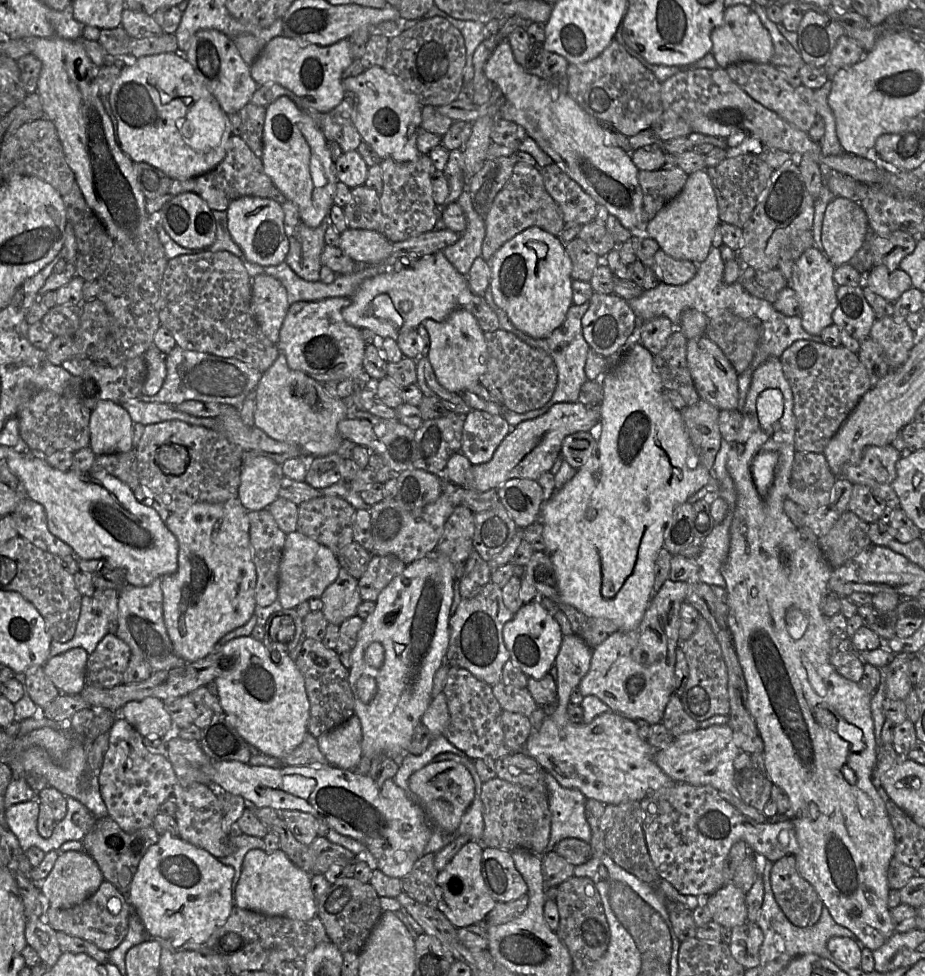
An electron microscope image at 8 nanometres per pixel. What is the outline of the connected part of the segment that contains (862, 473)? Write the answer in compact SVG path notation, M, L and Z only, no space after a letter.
M892 444L885 446L869 446L865 448L861 461L856 465L845 466L839 478L849 480L853 485L861 484L870 488L877 496L883 499L887 506L893 509L900 508L899 498L892 487L896 478L896 463L903 456Z

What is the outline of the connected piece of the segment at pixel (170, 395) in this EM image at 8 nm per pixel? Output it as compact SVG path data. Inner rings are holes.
M176 346L166 358L167 376L160 391L148 396L142 394L144 402L178 405L189 400L228 404L239 411L246 397L255 391L262 373L236 358L226 358L210 353L192 351Z

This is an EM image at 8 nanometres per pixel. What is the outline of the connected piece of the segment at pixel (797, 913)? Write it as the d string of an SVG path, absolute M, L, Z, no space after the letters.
M793 855L773 862L770 880L777 904L793 925L807 928L818 922L824 904L799 873Z

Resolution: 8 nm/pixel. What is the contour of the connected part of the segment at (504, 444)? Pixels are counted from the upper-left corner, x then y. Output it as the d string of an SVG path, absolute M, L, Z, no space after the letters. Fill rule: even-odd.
M562 402L553 405L545 414L513 427L497 447L490 461L472 465L472 489L497 490L510 479L537 480L550 471L560 456L562 441L569 434L588 431L599 424L599 417L583 402Z

